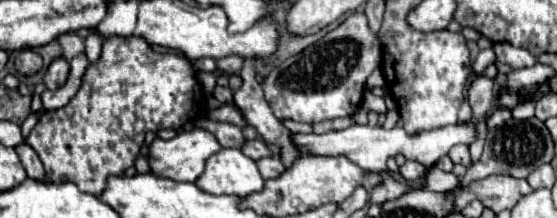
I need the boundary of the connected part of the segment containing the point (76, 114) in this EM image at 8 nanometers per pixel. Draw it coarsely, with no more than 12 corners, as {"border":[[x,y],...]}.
{"border":[[111,37],[27,143],[101,195],[203,109],[193,63]]}

